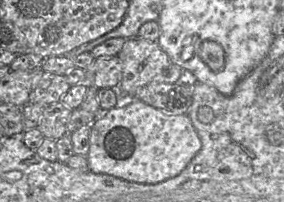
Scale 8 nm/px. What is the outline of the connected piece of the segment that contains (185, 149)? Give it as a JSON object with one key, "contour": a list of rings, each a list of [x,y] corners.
{"contour":[[[128,98],[119,107],[101,112],[90,126],[89,151],[86,156],[88,170],[130,182],[157,184],[173,178],[184,170],[201,149],[201,140],[186,114],[167,114],[138,99]]]}

